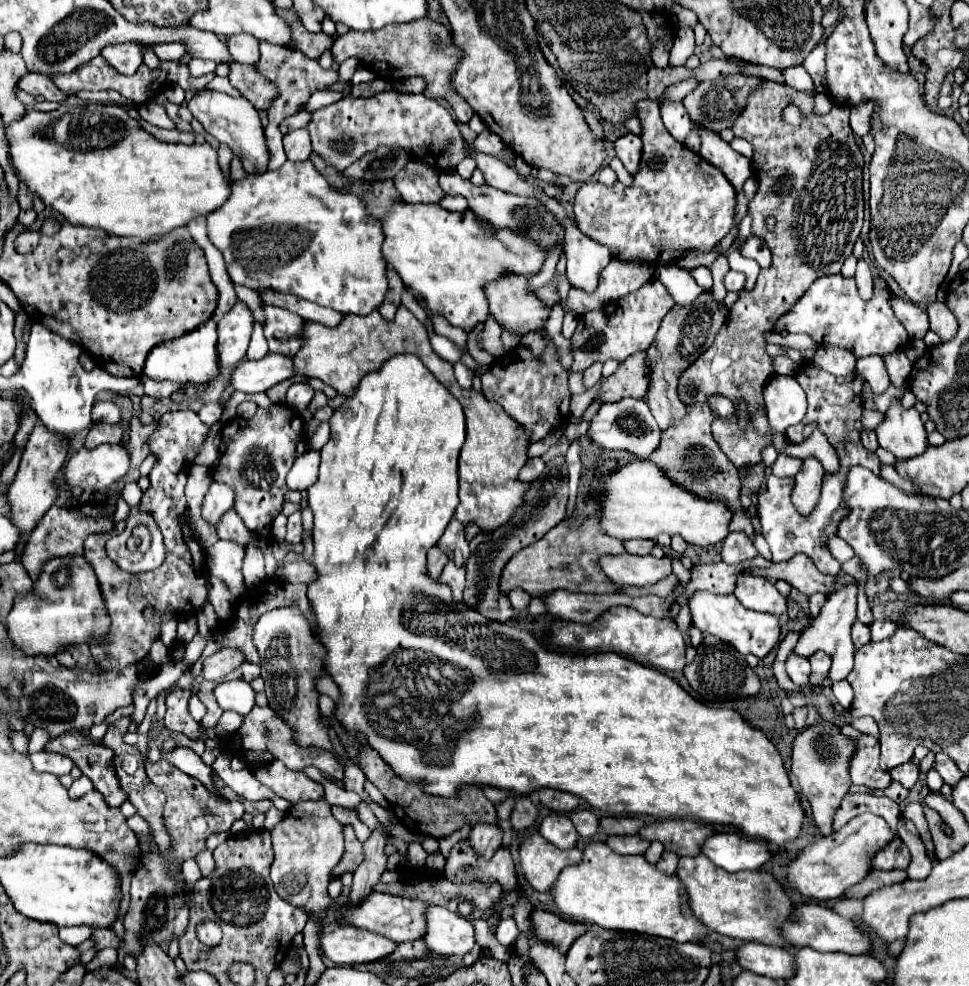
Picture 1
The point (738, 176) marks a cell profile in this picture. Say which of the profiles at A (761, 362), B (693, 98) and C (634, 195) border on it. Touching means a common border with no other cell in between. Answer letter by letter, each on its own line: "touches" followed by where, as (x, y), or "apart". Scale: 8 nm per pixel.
A: touches (752, 167)
B: touches (706, 127)
C: touches (718, 168)

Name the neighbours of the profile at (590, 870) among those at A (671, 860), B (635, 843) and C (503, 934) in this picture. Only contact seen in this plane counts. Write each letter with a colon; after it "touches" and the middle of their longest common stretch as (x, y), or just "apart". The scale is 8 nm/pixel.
A: touches (663, 872)
B: touches (619, 853)
C: apart

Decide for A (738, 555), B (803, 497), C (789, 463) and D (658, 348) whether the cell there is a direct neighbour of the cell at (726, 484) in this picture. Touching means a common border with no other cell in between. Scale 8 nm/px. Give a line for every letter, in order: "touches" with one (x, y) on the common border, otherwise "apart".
A: touches (743, 531)
B: apart
C: apart
D: touches (676, 417)

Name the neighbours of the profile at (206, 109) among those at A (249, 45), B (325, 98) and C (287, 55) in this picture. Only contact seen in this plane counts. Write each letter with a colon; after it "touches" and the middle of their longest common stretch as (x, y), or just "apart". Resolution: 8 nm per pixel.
A: apart
B: apart
C: touches (267, 149)

